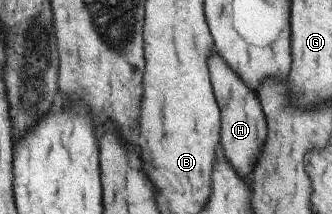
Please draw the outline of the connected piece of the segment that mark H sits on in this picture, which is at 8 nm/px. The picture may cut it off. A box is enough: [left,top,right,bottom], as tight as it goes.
[208,53,264,177]

